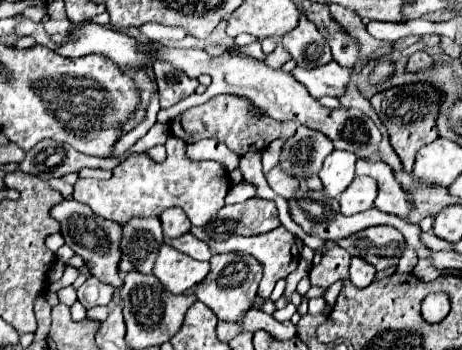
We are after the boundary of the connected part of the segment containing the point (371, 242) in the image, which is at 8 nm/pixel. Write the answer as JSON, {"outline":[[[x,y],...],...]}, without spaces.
{"outline":[[[371,226],[349,238],[339,240],[337,244],[351,256],[361,256],[377,270],[385,270],[397,264],[401,242],[405,250],[405,238],[403,234],[399,234],[399,230],[391,226]]]}

